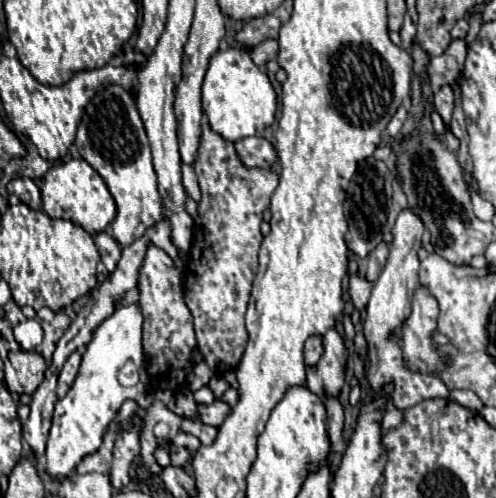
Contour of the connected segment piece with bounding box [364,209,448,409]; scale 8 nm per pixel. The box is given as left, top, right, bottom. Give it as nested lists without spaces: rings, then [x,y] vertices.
[[[402,209],[392,233],[394,233],[394,239],[390,243],[390,257],[372,289],[372,295],[368,301],[368,315],[364,321],[364,337],[368,343],[368,361],[370,361],[366,379],[370,385],[372,397],[376,397],[376,393],[382,387],[392,385],[394,389],[392,389],[392,393],[388,393],[390,403],[396,409],[408,409],[430,397],[448,397],[448,387],[436,375],[422,375],[422,373],[408,369],[402,359],[400,329],[412,311],[412,297],[414,297],[414,289],[418,285],[416,251],[420,249],[424,225],[420,223],[420,219],[416,219],[416,215],[412,215],[412,211]]]

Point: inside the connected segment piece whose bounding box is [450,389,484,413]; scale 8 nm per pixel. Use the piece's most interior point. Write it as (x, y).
(469, 399)

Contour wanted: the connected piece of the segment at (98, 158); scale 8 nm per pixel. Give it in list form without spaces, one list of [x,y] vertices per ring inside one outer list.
[[[114,83],[98,91],[86,105],[74,145],[78,153],[104,179],[108,191],[116,201],[112,237],[122,247],[140,239],[146,229],[160,223],[164,215],[162,215],[162,201],[156,189],[156,173],[152,169],[150,145],[130,91]]]

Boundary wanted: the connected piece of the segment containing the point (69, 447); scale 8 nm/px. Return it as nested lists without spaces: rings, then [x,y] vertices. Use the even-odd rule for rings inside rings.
[[[118,299],[114,303],[114,313],[104,319],[96,329],[82,353],[82,363],[78,375],[66,393],[54,407],[52,427],[46,441],[46,471],[54,479],[62,479],[74,473],[80,459],[96,451],[102,443],[102,435],[116,417],[116,411],[126,399],[134,399],[142,409],[154,403],[154,391],[148,385],[146,355],[142,347],[142,313],[136,303],[126,303]],[[132,361],[140,371],[140,381],[134,387],[122,387],[118,383],[118,371]]]

